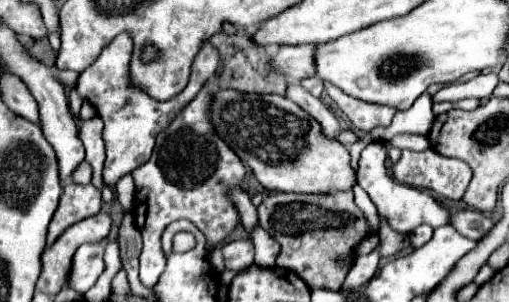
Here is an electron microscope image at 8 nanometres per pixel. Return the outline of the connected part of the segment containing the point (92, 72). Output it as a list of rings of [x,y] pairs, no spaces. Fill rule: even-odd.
[[[120,33],[114,37],[114,41],[100,53],[94,65],[90,65],[78,79],[78,95],[82,95],[86,101],[90,101],[98,115],[104,121],[104,143],[106,143],[106,163],[104,163],[104,183],[106,185],[116,185],[120,177],[126,173],[134,171],[146,159],[150,159],[156,135],[164,131],[172,119],[198,95],[202,85],[216,73],[220,53],[218,49],[210,43],[204,41],[198,55],[192,61],[190,69],[190,81],[182,93],[168,101],[156,101],[152,99],[146,91],[140,87],[134,87],[130,83],[130,57],[132,57],[134,41],[128,33]]]

